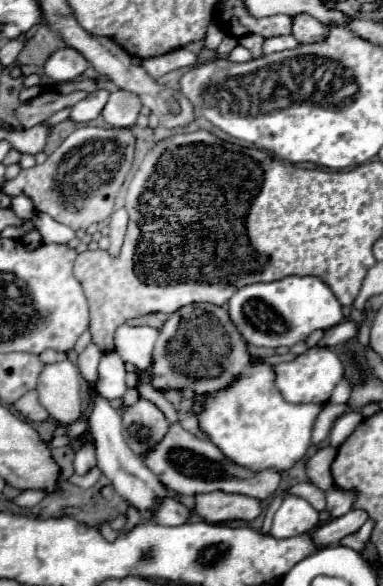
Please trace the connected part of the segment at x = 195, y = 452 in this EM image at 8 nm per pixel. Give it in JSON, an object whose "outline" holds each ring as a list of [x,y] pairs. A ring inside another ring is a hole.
{"outline":[[[173,423],[165,439],[149,451],[147,457],[143,457],[147,467],[161,477],[161,481],[177,491],[179,495],[197,495],[197,493],[213,493],[213,491],[223,491],[223,493],[241,493],[247,497],[255,497],[259,501],[269,499],[279,483],[281,483],[281,473],[277,469],[263,469],[261,473],[253,469],[245,469],[243,465],[237,465],[229,461],[221,449],[217,449],[209,439],[201,439],[189,431],[185,431],[179,423]]]}

